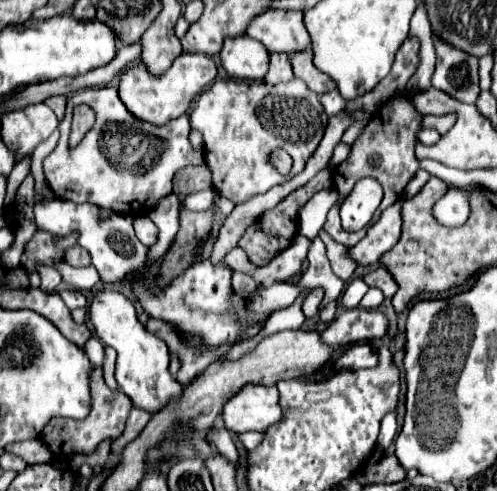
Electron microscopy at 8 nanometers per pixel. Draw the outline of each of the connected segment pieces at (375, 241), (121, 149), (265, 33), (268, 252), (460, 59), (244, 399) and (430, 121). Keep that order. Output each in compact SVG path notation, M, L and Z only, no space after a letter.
M403 200L385 209L376 225L372 225L366 237L350 249L350 255L358 261L358 265L374 265L380 257L392 249L401 236L401 209Z
M116 87L84 89L68 97L66 117L72 115L74 103L94 107L98 119L84 135L78 147L68 149L68 139L60 135L56 149L44 159L44 177L54 197L72 203L94 203L114 213L134 213L132 217L148 213L154 203L172 191L172 177L178 169L205 163L204 152L194 151L188 141L188 115L172 119L164 127L154 127L136 121L124 109Z
M268 9L248 23L246 35L260 41L270 53L296 53L310 47L300 11Z
M322 169L322 171L320 171L312 181L308 181L304 187L292 191L292 193L290 193L284 201L280 201L274 209L270 209L270 211L266 211L264 215L260 215L260 217L244 231L244 235L242 235L240 241L238 241L238 247L244 249L244 253L248 255L248 259L250 259L254 265L266 265L266 263L270 263L270 261L272 261L274 257L278 257L284 249L288 249L288 247L292 245L294 237L298 235L298 213L300 213L300 209L308 203L308 199L310 199L314 193L318 193L318 191L330 187L330 185L332 185L332 173L328 173L326 169Z
M436 37L434 45L436 71L432 77L432 85L460 103L474 105L480 95L478 59L468 57L468 53L460 53L460 49L448 49L448 45L440 45Z
M244 385L222 407L220 417L232 433L264 431L266 425L280 421L280 405L276 387Z
M426 115L420 129L428 129L428 127L434 127L440 135L444 135L450 127L454 125L454 115L442 115L442 117L432 117L432 115Z

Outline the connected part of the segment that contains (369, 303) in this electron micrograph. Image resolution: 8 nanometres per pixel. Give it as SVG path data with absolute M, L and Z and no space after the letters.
M370 289L364 295L364 299L360 301L360 307L364 307L364 309L376 309L382 303L382 299L384 299L384 295L382 295L380 289Z

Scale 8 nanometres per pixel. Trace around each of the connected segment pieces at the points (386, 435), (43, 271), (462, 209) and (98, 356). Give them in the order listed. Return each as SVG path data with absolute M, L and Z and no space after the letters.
M388 413L388 417L384 417L384 421L382 421L382 429L378 435L378 449L386 451L394 439L394 435L396 435L396 415Z
M36 265L36 271L38 271L40 279L42 279L40 289L44 289L44 291L56 291L56 289L58 289L58 285L62 283L60 273L58 273L56 269L52 269L52 267L46 267L46 265Z
M470 185L466 189L454 187L450 189L436 205L434 205L434 217L446 225L446 227L458 227L468 219L468 195L476 189L476 185Z
M92 337L88 341L88 345L86 345L86 355L94 365L102 365L102 361L104 361L104 345L96 337Z

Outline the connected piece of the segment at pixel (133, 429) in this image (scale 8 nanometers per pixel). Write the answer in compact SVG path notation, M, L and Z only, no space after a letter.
M132 407L130 415L128 415L128 421L126 421L124 433L122 433L118 439L112 441L112 451L114 451L114 453L120 453L126 443L130 443L132 439L136 439L136 437L140 435L140 431L144 429L144 425L150 421L150 417L152 417L152 415L150 415L148 411L144 411L144 409L140 409L140 407Z

